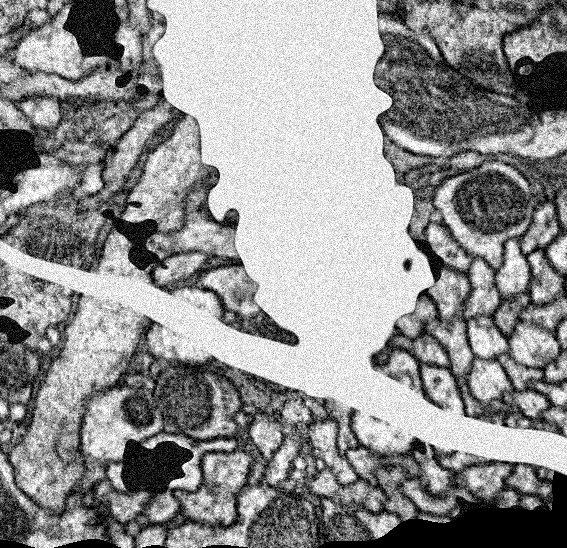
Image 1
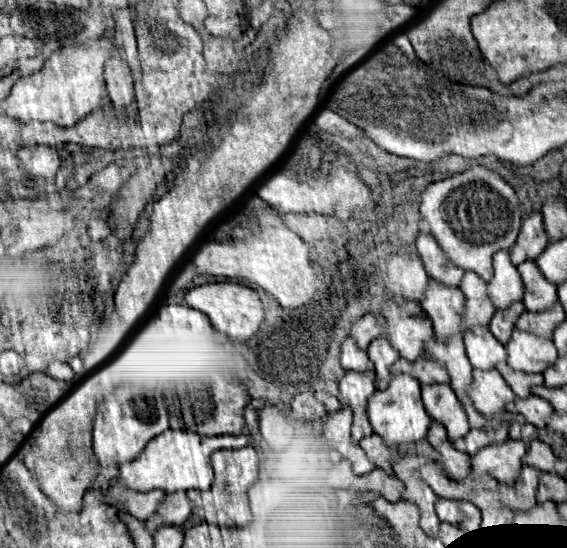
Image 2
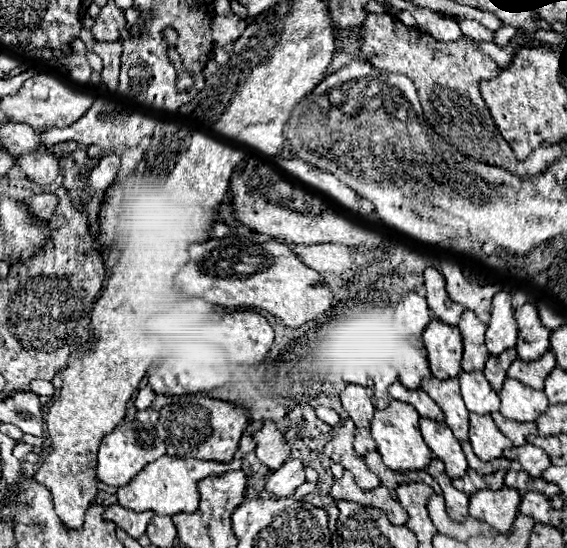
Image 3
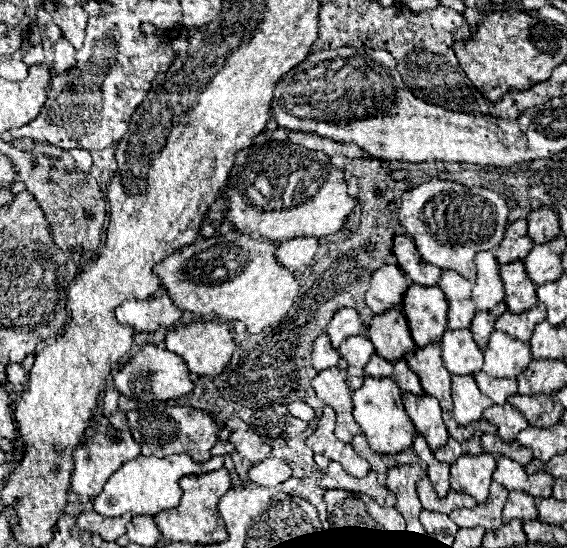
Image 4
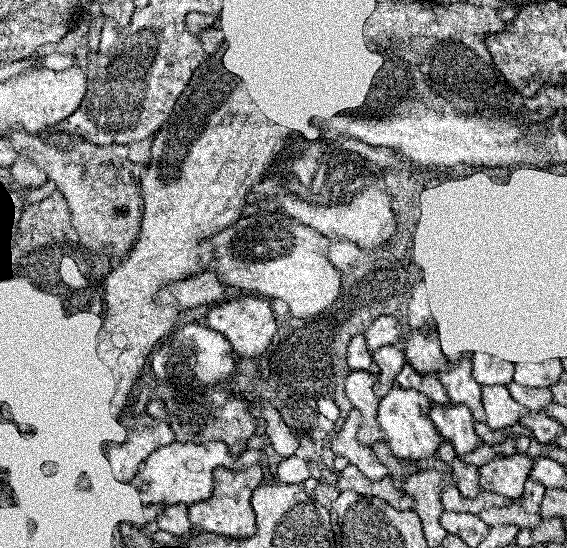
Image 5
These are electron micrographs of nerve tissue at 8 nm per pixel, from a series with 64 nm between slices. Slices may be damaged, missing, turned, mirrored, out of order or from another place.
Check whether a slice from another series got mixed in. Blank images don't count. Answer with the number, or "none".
none

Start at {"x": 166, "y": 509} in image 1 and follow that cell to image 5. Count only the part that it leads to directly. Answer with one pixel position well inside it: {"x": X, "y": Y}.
{"x": 174, "y": 520}

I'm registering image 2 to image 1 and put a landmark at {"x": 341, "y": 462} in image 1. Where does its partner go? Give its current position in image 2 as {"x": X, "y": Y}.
{"x": 355, "y": 452}

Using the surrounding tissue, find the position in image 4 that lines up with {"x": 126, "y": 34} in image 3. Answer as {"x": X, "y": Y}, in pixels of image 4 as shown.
{"x": 88, "y": 3}

